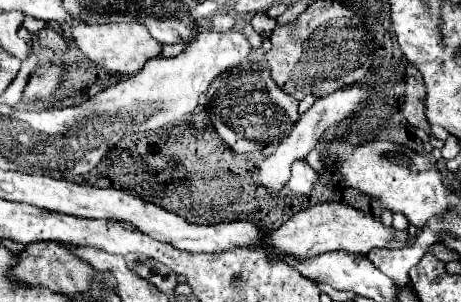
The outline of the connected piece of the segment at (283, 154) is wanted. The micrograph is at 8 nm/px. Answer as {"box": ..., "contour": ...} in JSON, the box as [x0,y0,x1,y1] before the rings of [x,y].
{"box":[257,87,367,195],"contour":[[[345,87],[345,89],[339,89],[327,97],[321,97],[313,103],[313,107],[309,111],[303,113],[303,117],[297,121],[297,125],[293,127],[293,131],[279,143],[279,147],[269,155],[267,163],[261,163],[257,167],[257,181],[263,189],[267,189],[271,195],[277,195],[289,181],[289,175],[291,175],[291,165],[297,161],[297,159],[307,159],[307,155],[317,147],[323,131],[339,121],[343,121],[351,111],[355,111],[363,101],[367,99],[365,91],[361,87]]]}

